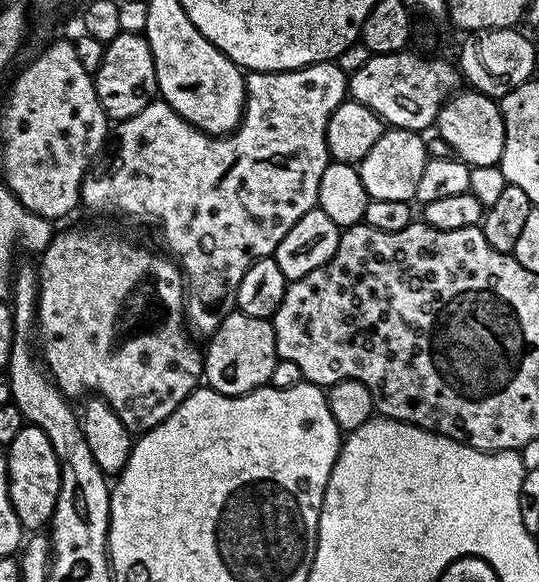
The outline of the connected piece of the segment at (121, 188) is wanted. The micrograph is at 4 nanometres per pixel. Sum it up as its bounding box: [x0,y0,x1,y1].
[80,61,347,335]

